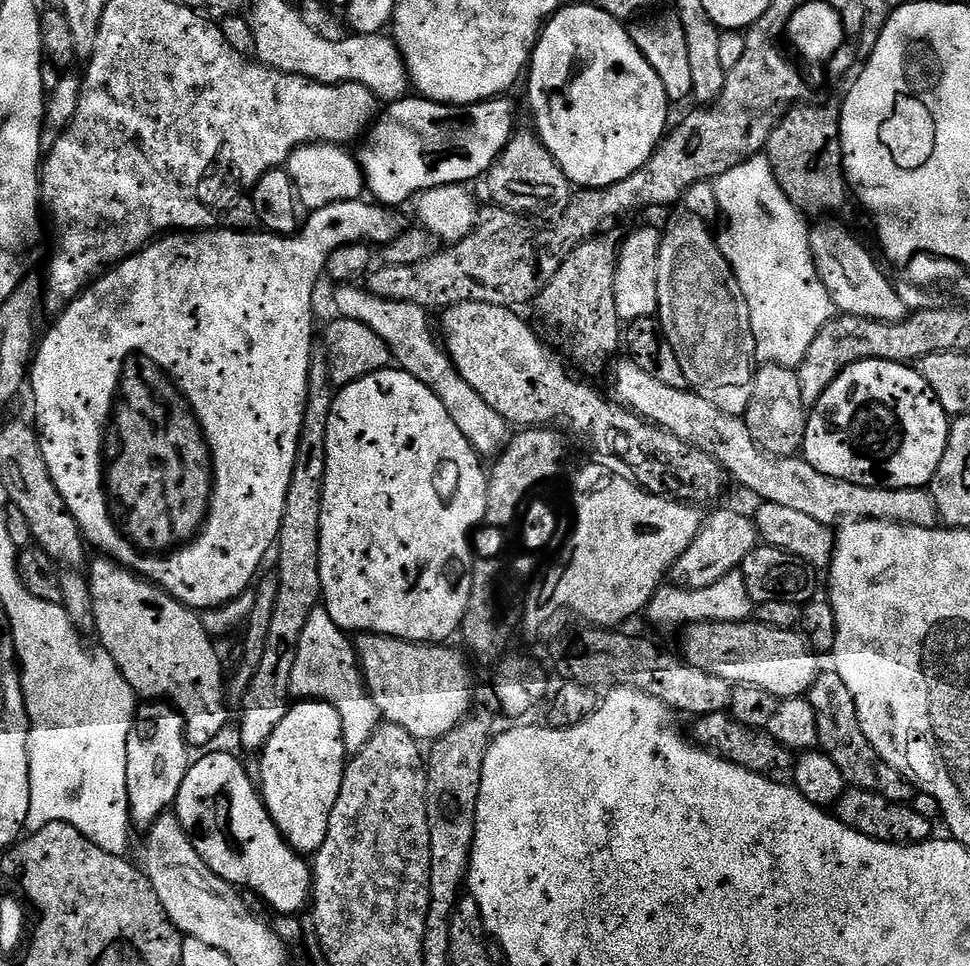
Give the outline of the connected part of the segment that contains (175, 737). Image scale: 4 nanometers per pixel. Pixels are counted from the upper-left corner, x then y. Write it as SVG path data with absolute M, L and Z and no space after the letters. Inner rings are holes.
M144 702L137 707L136 720L126 742L126 794L133 829L147 833L160 816L175 805L178 790L188 773L190 745L184 736L184 720L167 702Z

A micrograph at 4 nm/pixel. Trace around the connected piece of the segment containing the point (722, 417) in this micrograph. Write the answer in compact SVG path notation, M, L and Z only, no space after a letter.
M631 358L623 359L615 361L619 403L647 423L656 424L674 434L683 444L710 454L710 458L717 460L731 479L733 476L746 491L761 496L759 499L763 503L787 506L789 510L798 510L798 514L807 514L829 526L854 520L889 520L919 528L935 528L940 524L931 491L923 488L858 486L814 470L814 466L799 455L771 456L759 448L754 438L750 438L750 430L741 417L726 414L718 410L718 406L710 406L710 402L696 392L666 386L650 378L650 374L646 374L646 370L642 370L642 366L635 364Z

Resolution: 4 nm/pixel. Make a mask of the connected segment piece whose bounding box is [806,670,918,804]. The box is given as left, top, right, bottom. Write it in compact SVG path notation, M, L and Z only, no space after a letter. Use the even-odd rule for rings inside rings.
M835 670L821 671L806 693L806 699L816 711L819 747L827 756L834 758L834 762L838 762L838 770L842 770L845 785L882 794L882 798L890 798L890 802L899 804L909 803L915 798L918 791L916 785L910 783L901 772L891 768L874 750L874 746L870 746L866 734L860 729L854 698L850 690L846 690L846 682L838 678Z

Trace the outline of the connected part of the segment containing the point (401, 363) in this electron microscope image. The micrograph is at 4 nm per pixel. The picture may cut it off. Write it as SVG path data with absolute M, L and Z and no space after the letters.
M340 286L335 290L335 315L345 320L362 322L362 326L370 326L370 330L374 330L374 334L378 334L378 338L382 338L382 342L386 342L391 350L395 367L418 378L422 386L434 390L438 402L446 406L446 414L450 414L454 426L462 430L466 442L470 442L477 456L492 458L504 448L510 439L510 425L498 413L490 410L490 406L486 406L474 388L458 374L448 353L444 351L434 320L428 317L431 316L429 309L406 302L383 300L364 286Z

